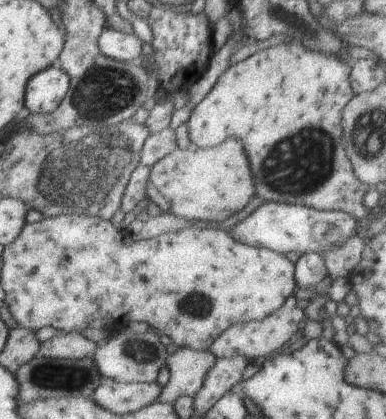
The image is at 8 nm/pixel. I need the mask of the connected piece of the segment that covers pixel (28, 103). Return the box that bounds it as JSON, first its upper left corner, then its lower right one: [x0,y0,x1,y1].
[24,62,69,114]

